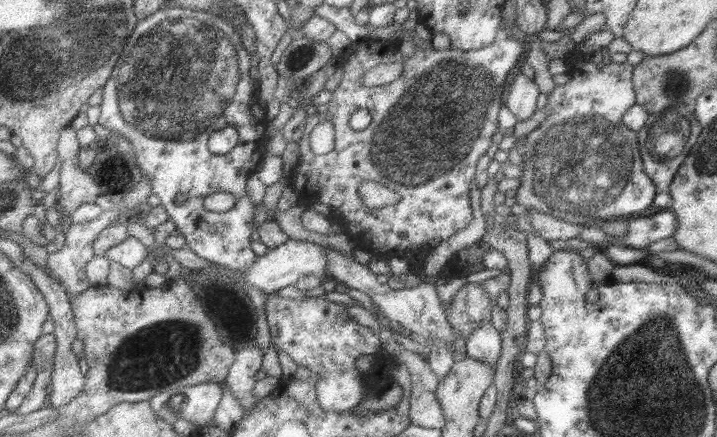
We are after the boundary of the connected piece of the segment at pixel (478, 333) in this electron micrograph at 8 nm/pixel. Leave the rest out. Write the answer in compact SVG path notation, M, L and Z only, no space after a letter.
M479 321L473 327L469 339L467 339L467 354L472 360L484 364L496 364L497 357L501 355L501 336L497 328L490 321Z

